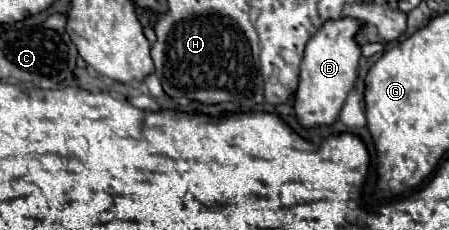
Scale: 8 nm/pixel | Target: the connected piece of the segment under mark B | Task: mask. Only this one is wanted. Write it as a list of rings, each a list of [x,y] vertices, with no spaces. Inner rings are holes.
[[[353,17],[329,19],[321,29],[311,37],[305,47],[305,57],[301,63],[301,79],[295,91],[295,113],[303,127],[331,125],[357,79],[357,65],[361,57],[361,45],[357,43],[357,33],[363,29],[363,23]]]

